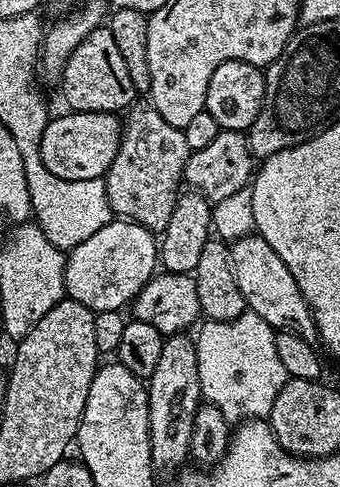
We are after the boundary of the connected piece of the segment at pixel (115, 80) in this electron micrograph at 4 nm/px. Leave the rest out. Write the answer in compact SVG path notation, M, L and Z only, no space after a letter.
M100 27L68 55L68 63L62 68L60 78L62 93L71 110L76 113L121 114L135 104L136 94L132 78L128 76L128 66L116 48L109 27Z

